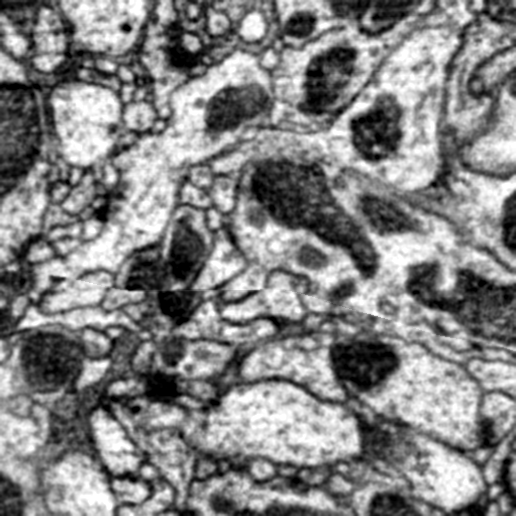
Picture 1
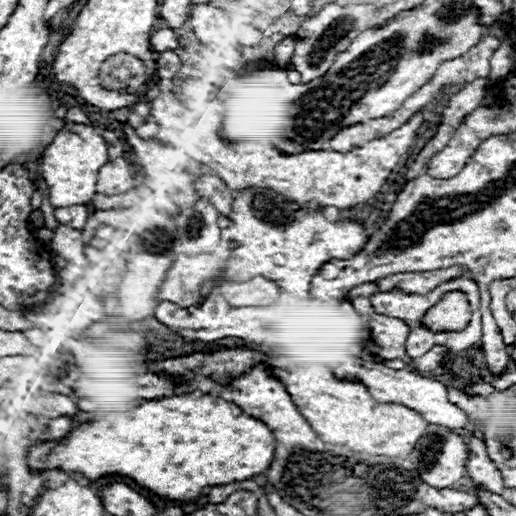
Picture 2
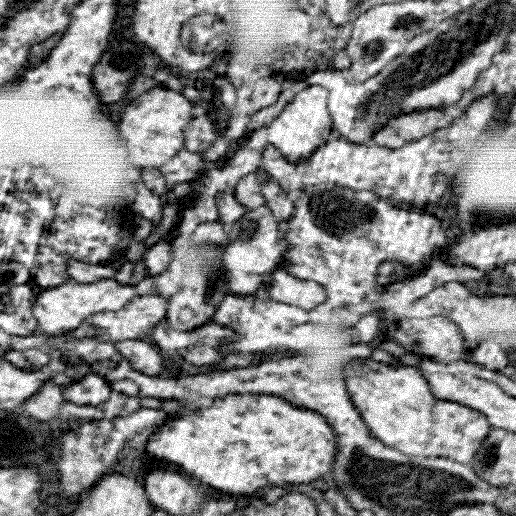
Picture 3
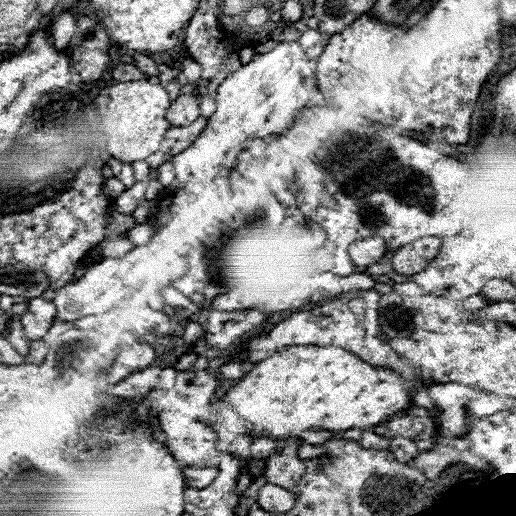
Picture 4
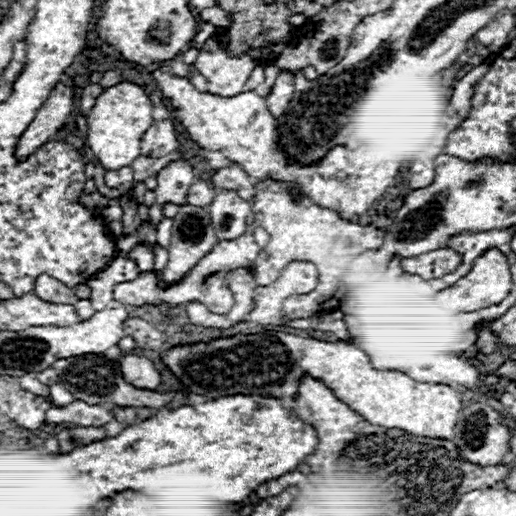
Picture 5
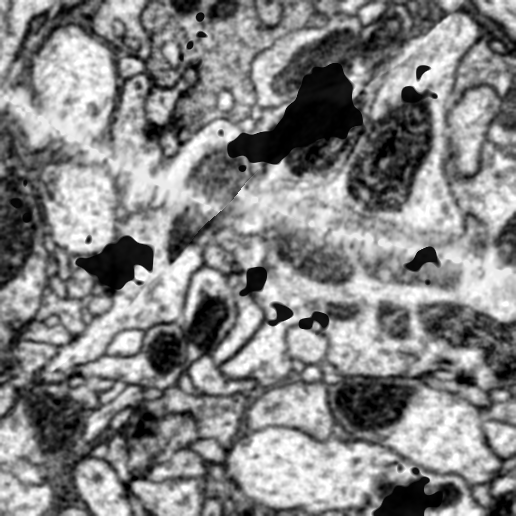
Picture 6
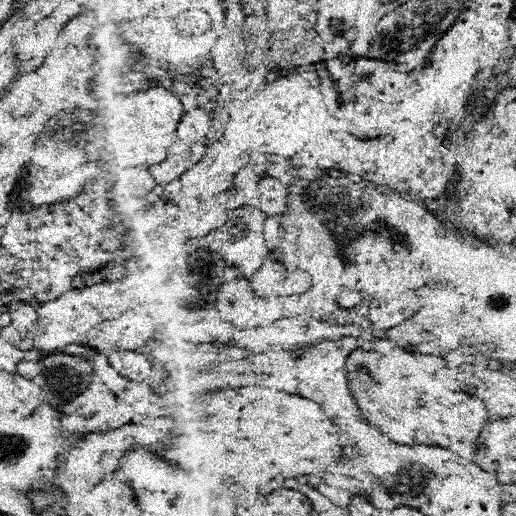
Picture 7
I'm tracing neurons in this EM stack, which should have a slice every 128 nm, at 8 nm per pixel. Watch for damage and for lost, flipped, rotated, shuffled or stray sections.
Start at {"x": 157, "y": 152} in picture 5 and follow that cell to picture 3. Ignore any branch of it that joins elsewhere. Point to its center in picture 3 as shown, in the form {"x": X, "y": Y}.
{"x": 200, "y": 134}

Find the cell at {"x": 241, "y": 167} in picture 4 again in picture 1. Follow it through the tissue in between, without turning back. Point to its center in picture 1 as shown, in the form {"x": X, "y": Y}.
{"x": 201, "y": 176}

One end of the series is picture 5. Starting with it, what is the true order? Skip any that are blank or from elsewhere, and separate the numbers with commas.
5, 2, 3, 7, 4, 1, 6

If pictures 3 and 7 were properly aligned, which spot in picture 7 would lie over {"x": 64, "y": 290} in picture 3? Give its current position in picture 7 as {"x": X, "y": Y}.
{"x": 59, "y": 303}

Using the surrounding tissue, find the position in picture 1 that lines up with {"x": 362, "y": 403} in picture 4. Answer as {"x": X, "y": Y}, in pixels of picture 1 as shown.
{"x": 303, "y": 442}

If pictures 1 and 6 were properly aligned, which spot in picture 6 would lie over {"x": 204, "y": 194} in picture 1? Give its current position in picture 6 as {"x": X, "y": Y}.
{"x": 219, "y": 252}

